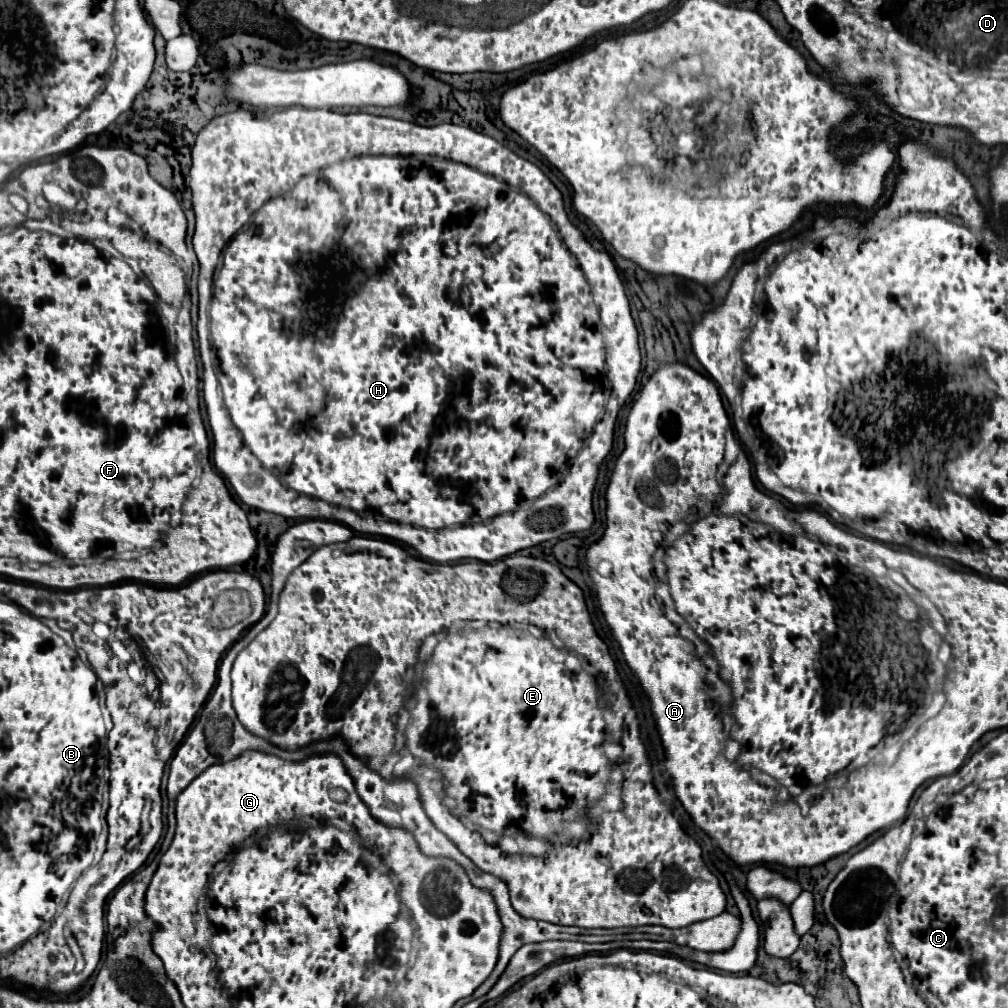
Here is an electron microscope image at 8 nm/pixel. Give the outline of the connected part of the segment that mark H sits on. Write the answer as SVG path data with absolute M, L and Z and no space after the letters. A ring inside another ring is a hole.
M240 108L236 112L228 112L224 116L212 118L198 132L196 142L192 146L192 168L188 174L188 188L192 190L192 210L196 218L192 248L200 262L200 280L198 280L200 320L196 324L196 330L200 336L198 348L200 348L200 358L204 364L204 402L206 402L206 412L208 412L208 424L214 436L214 464L218 472L230 482L230 488L240 498L240 502L244 502L246 506L258 508L258 510L286 516L286 518L344 520L344 510L340 510L338 506L350 508L354 512L374 510L386 516L388 520L372 518L372 516L360 518L356 514L356 532L392 538L412 548L416 546L414 548L416 552L420 552L424 558L434 560L438 564L466 560L466 558L480 560L480 562L494 562L494 560L512 556L524 548L536 546L540 542L560 538L560 534L572 534L572 532L588 530L592 526L594 522L592 492L594 492L596 478L598 478L598 466L612 448L612 432L614 432L616 414L622 408L624 400L634 390L636 376L640 372L642 356L640 356L640 346L638 346L638 330L630 316L630 304L628 304L624 286L618 278L618 272L610 256L606 252L594 250L580 236L580 230L568 222L560 190L544 176L544 172L536 164L516 156L506 146L500 146L500 142L496 142L494 138L472 130L472 128L458 126L458 124L420 126L420 124L386 118L386 116L374 116L374 114L364 114L364 112L340 114L340 112L332 112L324 108L322 110L306 110L306 108L276 110L276 112L270 112L268 118L254 118L250 110ZM362 154L396 154L396 156L362 156ZM222 250L224 250L222 266L216 268ZM524 500L534 500L534 502L526 510L516 510Z

